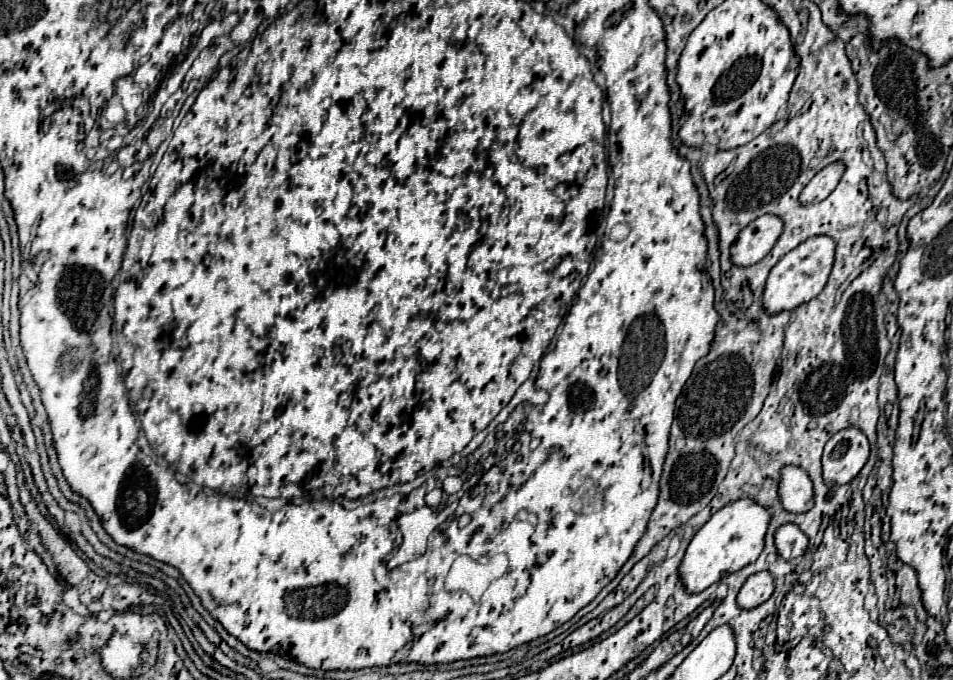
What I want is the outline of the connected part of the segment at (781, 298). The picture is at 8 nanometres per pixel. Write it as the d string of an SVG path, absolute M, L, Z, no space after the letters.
M814 236L798 244L794 250L790 250L772 270L766 282L764 290L764 306L766 312L776 314L780 310L792 310L800 306L802 302L808 302L810 298L818 296L822 288L826 286L826 280L832 272L834 264L834 250L836 242L830 236Z

